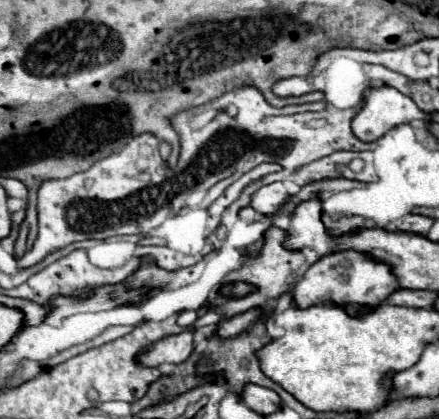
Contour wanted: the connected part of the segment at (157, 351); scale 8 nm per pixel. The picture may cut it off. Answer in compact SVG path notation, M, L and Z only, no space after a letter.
M184 331L180 335L166 337L148 347L148 351L140 357L140 361L148 367L158 367L162 363L182 363L194 351L194 335L192 331Z

